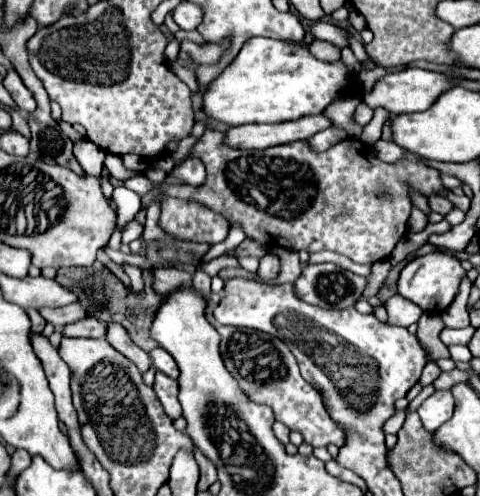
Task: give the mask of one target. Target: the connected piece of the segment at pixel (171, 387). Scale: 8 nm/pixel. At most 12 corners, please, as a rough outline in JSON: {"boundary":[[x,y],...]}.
{"boundary":[[154,375],[154,391],[164,411],[176,419],[182,415],[178,403],[178,381]]}

